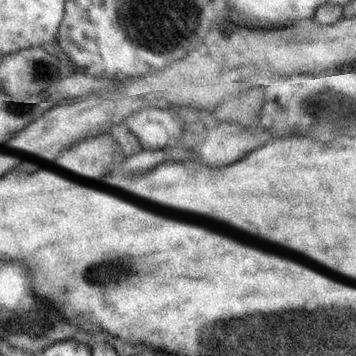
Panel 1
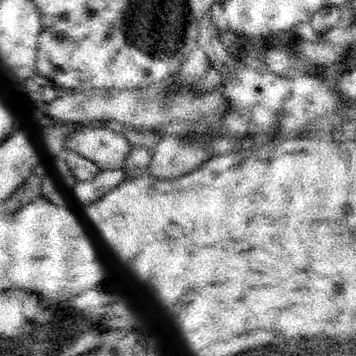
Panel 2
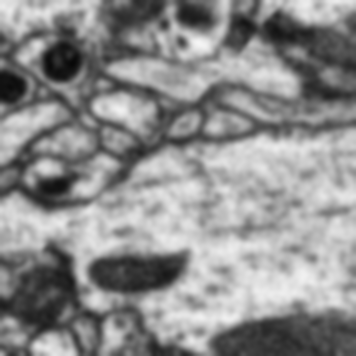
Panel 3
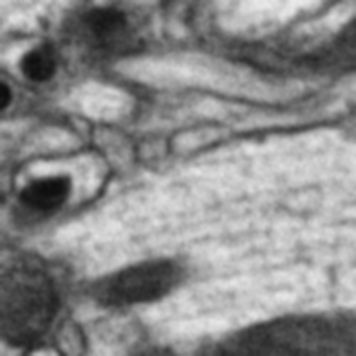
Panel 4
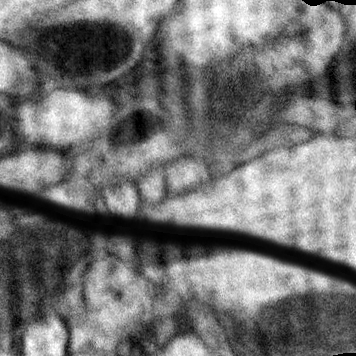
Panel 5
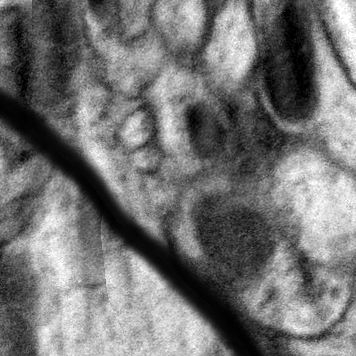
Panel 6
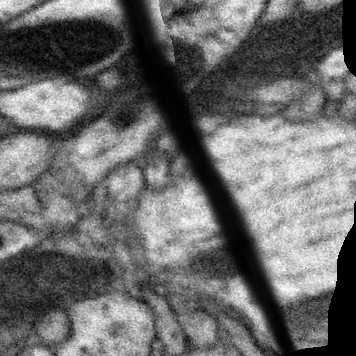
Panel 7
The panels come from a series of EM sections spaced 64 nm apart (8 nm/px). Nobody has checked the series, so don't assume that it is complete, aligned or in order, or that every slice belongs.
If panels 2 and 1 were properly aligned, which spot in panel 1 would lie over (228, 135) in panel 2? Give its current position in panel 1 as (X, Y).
(268, 126)

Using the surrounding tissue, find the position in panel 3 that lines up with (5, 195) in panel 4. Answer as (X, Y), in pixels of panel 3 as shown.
(10, 190)

